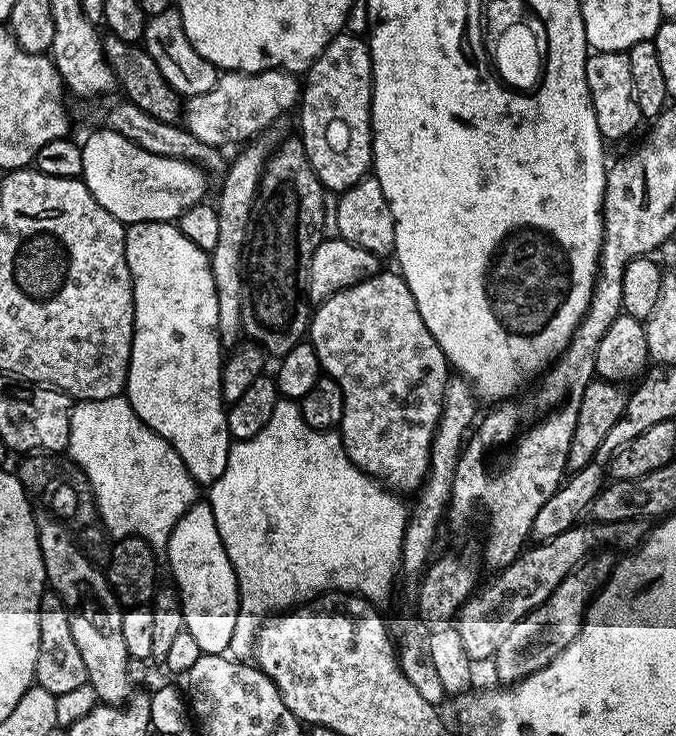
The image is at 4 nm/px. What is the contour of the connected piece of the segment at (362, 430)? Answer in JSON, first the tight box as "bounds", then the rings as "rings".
{"bounds":[310,270,450,494],"rings":[[[382,270],[358,286],[343,288],[329,300],[322,301],[310,316],[310,342],[318,354],[318,362],[323,375],[334,378],[334,382],[338,382],[338,386],[342,386],[344,405],[342,406],[342,422],[338,431],[350,462],[354,462],[354,466],[358,466],[367,476],[372,476],[375,480],[380,481],[393,493],[413,492],[416,494],[424,487],[428,468],[431,466],[431,446],[434,442],[436,427],[439,426],[440,415],[443,414],[444,392],[447,390],[450,379],[450,365],[448,359],[444,357],[444,351],[438,346],[438,342],[434,342],[434,334],[430,334],[430,330],[426,330],[426,322],[422,322],[422,314],[418,314],[418,302],[414,302],[414,294],[410,294],[410,286],[406,286],[403,276],[395,271],[392,272]]]}

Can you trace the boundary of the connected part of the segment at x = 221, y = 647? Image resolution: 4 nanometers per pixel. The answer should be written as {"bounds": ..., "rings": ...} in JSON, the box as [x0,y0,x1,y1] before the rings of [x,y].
{"bounds":[166,514,240,653],"rings":[[[210,514],[181,517],[169,536],[166,558],[176,579],[174,587],[180,593],[185,631],[197,639],[201,653],[227,653],[240,617],[240,591],[234,566],[226,554],[226,546],[222,546],[222,534],[218,534],[218,522]]]}

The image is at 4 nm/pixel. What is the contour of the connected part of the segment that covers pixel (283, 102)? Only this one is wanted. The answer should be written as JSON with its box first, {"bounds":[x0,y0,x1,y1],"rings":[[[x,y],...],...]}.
{"bounds":[182,68,302,149],"rings":[[[280,68],[265,72],[224,72],[217,75],[216,85],[206,94],[189,96],[182,112],[182,124],[194,139],[223,149],[224,144],[243,145],[257,137],[265,128],[273,127],[279,116],[297,107],[302,84],[291,72]]]}

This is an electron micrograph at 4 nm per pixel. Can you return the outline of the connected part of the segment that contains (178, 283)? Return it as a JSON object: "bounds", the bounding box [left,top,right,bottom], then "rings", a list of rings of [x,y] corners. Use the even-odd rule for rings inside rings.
{"bounds":[124,220,230,486],"rings":[[[159,220],[127,225],[124,249],[132,275],[136,311],[127,400],[142,423],[178,452],[197,485],[211,486],[222,478],[222,470],[226,470],[230,437],[226,405],[220,393],[222,345],[218,334],[218,294],[214,290],[209,253],[194,246],[175,223]]]}

